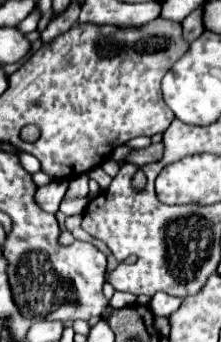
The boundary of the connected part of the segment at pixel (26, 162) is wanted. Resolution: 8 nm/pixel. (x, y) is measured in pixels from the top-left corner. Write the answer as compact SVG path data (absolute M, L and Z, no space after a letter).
M18 151L16 155L18 155L18 159L22 161L22 167L24 167L28 173L36 173L36 171L40 169L40 161L38 161L34 155L30 155L30 153L26 153L26 151Z

